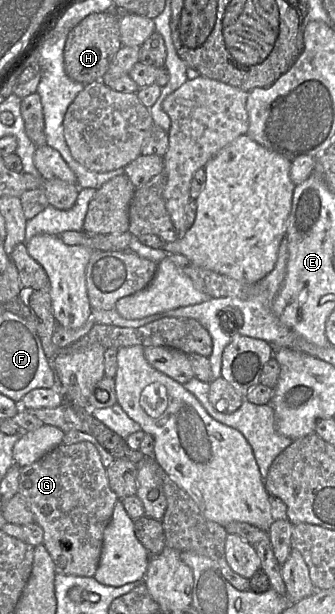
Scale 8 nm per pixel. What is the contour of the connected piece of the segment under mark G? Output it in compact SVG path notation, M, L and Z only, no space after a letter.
M90 442L60 444L41 459L20 469L18 494L33 513L34 523L43 529L42 545L50 554L57 574L94 577L104 530L111 521L115 504L120 500L109 486L106 471L97 449Z

